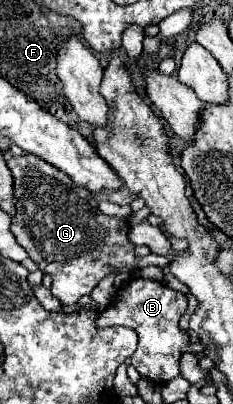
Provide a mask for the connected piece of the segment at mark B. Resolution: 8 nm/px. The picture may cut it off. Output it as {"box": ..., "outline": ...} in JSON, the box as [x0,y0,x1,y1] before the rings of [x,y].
{"box":[98,276,190,382],"outline":[[[142,276],[128,280],[110,306],[98,318],[98,326],[130,326],[138,332],[138,348],[132,354],[132,366],[142,378],[150,382],[168,382],[180,374],[180,356],[190,344],[190,336],[178,326],[180,316],[186,312],[186,294],[168,288],[164,282],[146,280]]]}

